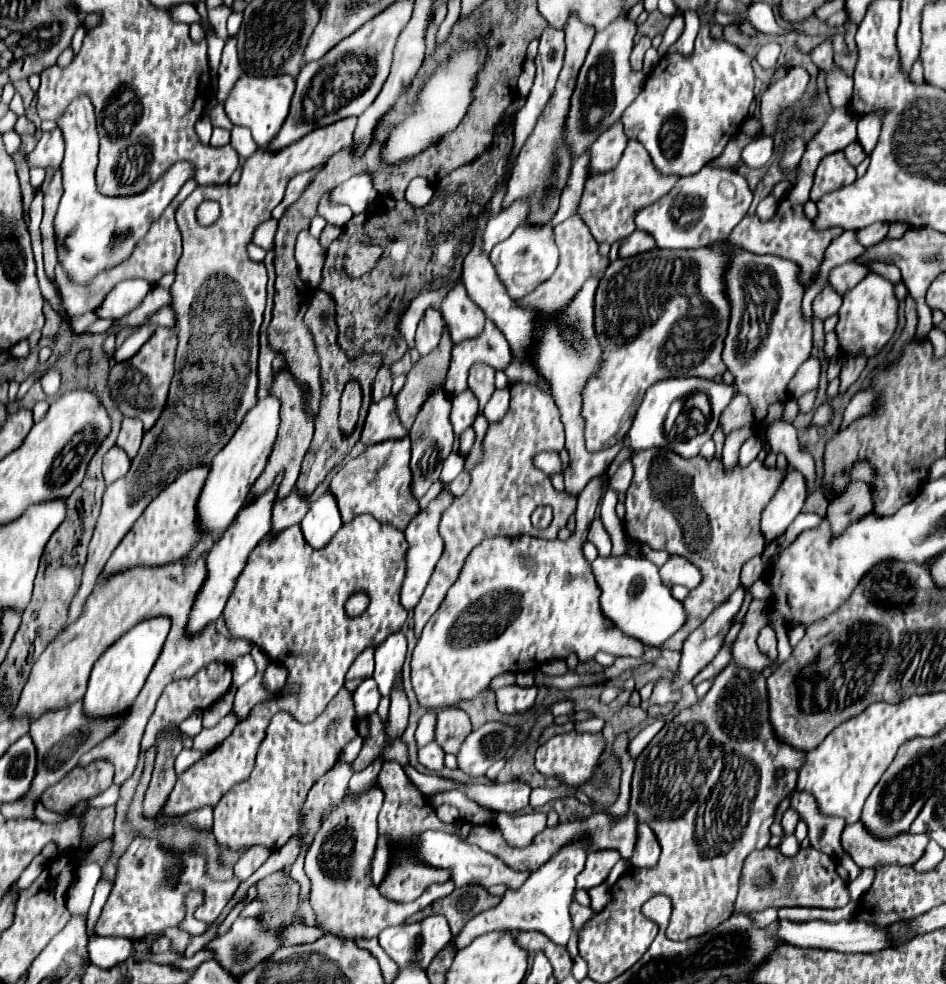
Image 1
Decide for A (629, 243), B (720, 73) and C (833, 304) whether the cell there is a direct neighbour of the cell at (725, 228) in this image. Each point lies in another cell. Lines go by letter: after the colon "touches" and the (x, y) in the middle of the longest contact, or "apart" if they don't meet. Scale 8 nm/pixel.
A: touches (649, 234)
B: touches (693, 173)
C: apart

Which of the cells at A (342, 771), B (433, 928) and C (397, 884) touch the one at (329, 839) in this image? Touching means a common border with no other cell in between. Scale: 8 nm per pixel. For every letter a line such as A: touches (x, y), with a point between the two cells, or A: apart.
A: touches (323, 816)
B: touches (391, 926)
C: touches (411, 901)

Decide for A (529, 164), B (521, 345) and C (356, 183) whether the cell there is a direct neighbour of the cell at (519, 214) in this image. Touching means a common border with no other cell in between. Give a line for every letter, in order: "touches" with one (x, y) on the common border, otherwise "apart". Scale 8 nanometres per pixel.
A: touches (515, 201)
B: touches (481, 247)
C: apart

